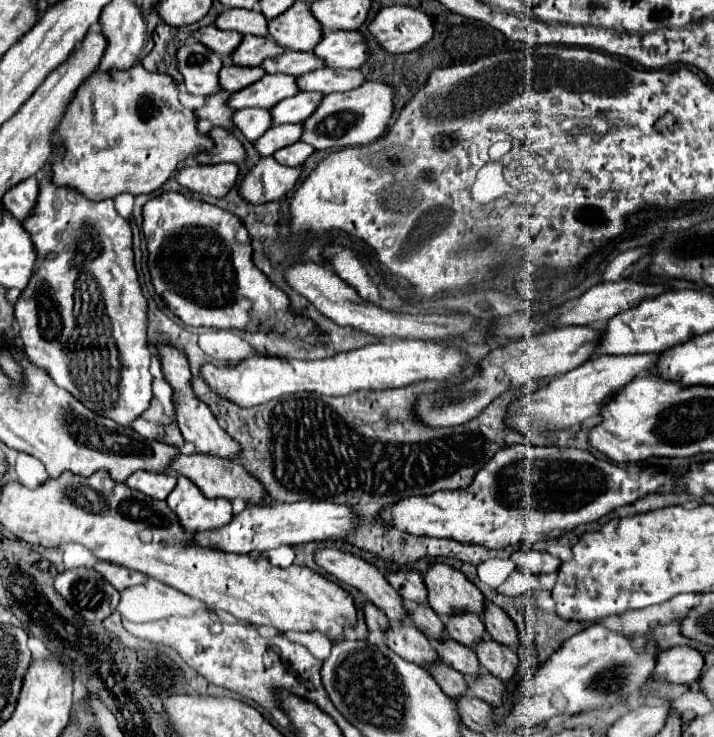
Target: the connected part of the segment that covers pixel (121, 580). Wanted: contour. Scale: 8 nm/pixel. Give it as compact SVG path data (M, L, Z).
M101 561L95 565L95 569L117 589L117 591L123 591L127 587L133 587L133 585L141 585L143 581L147 581L147 577L139 571L131 571L127 567L121 567L121 565L115 565L115 563L107 563L107 561Z

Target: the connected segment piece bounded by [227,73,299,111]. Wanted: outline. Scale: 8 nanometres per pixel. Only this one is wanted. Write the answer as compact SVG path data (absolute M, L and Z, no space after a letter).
M277 73L277 75L265 75L257 83L233 93L227 101L227 105L233 111L247 109L247 107L261 107L261 109L271 109L285 97L293 97L299 93L295 85L295 77Z

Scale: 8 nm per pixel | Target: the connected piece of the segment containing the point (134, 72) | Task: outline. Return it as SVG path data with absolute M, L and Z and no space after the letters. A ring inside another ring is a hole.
M141 63L129 67L127 71L117 71L117 69L113 69L113 71L99 71L99 69L95 69L93 75L89 75L89 77L81 83L81 87L75 91L71 103L69 103L67 109L65 109L63 119L61 119L59 125L55 127L55 135L57 135L57 141L53 143L53 149L51 149L51 163L49 163L49 165L51 165L51 183L57 185L57 187L71 187L71 189L79 191L83 197L87 197L89 201L113 199L113 197L117 197L119 193L141 195L141 193L157 191L157 189L177 171L177 163L179 163L179 161L185 161L185 159L193 157L195 153L213 147L213 145L211 145L211 139L209 139L207 135L203 135L203 133L197 131L193 111L187 109L187 107L183 107L183 105L179 103L179 99L177 99L177 85L171 81L171 77L161 75L161 73L149 73L149 71L145 71L145 69L141 67ZM59 147L65 149L63 155L57 151Z

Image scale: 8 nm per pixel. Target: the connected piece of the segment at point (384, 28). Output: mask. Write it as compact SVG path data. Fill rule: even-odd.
M405 5L381 7L369 23L369 33L389 53L409 53L433 37L431 17Z

